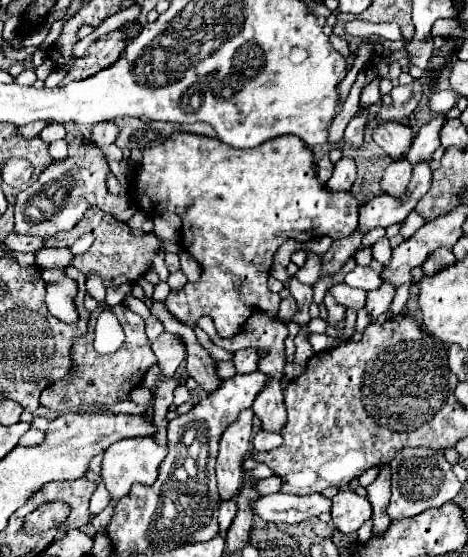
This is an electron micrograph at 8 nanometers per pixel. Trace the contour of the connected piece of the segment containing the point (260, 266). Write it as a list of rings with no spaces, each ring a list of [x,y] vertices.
[[[175,133],[175,137],[171,137],[169,141],[165,141],[163,145],[157,145],[157,147],[149,147],[149,149],[143,149],[143,163],[141,163],[141,169],[135,177],[135,193],[139,193],[143,189],[145,197],[149,199],[149,203],[145,205],[145,211],[149,211],[149,215],[161,215],[161,213],[167,213],[167,211],[173,211],[181,217],[181,243],[183,243],[183,249],[187,253],[193,255],[193,259],[201,265],[203,273],[199,277],[197,283],[185,283],[183,289],[179,291],[169,291],[167,299],[165,299],[165,307],[167,311],[179,319],[183,325],[189,325],[189,327],[197,327],[199,319],[201,317],[211,317],[213,323],[215,323],[215,329],[221,337],[233,337],[235,333],[239,333],[243,321],[251,315],[251,309],[253,307],[259,307],[271,315],[277,313],[279,309],[279,297],[277,293],[271,293],[269,287],[267,287],[267,277],[269,277],[269,271],[271,271],[271,265],[273,265],[273,255],[277,251],[277,247],[285,241],[285,239],[297,239],[297,241],[311,241],[311,239],[317,239],[317,237],[323,237],[323,235],[329,235],[331,239],[339,239],[339,237],[345,237],[345,235],[351,235],[355,231],[355,225],[357,225],[357,211],[359,211],[359,203],[357,199],[351,195],[351,193],[331,193],[325,189],[325,185],[319,183],[317,179],[317,173],[315,173],[315,161],[313,161],[313,153],[309,147],[303,145],[303,141],[299,141],[299,137],[275,137],[275,139],[269,139],[265,141],[263,145],[257,145],[253,149],[233,149],[229,147],[227,143],[219,141],[219,139],[211,139],[211,137],[205,137],[205,135],[191,135],[191,133]]]

